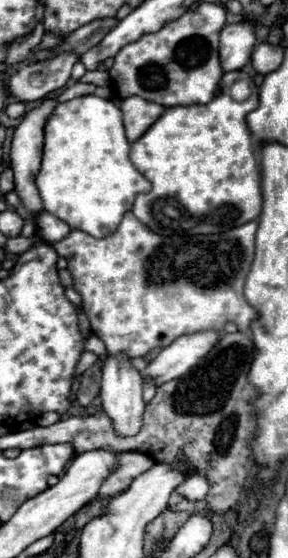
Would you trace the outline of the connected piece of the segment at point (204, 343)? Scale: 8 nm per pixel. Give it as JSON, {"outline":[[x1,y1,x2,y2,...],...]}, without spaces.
{"outline":[[219,330,185,334,183,338,177,338,173,344,163,348,145,368,143,376,151,376,155,384,179,378,185,372,189,372,211,348,215,348,215,342,219,342,219,338,221,338]]}

